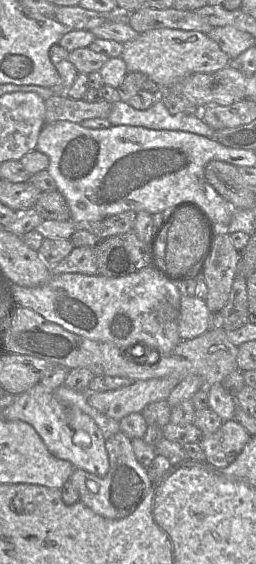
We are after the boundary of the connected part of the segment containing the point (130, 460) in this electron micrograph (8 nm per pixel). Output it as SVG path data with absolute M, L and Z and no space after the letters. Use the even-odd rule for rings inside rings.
M122 431L106 439L105 447L109 457L109 470L105 476L99 477L83 469L74 469L69 480L79 492L79 501L93 512L108 519L123 519L131 515L142 503L153 486L153 481L147 469L138 462L132 439Z

